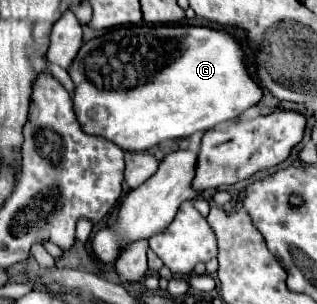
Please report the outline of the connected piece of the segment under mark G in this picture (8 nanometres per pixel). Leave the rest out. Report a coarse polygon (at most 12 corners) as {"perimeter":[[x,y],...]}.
{"perimeter":[[119,26],[67,72],[81,130],[127,152],[263,92],[237,40]]}

